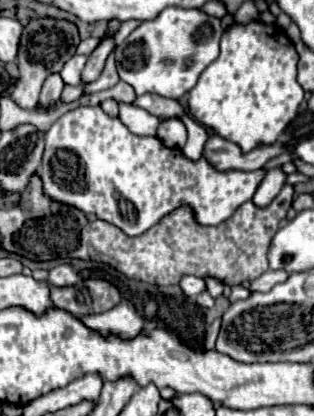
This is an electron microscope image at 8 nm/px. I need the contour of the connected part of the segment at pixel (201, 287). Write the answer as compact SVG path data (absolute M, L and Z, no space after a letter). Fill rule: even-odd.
M184 276L184 278L180 280L180 288L184 290L184 294L186 294L188 298L194 298L194 296L198 296L200 292L206 290L206 282L204 282L204 278L198 278L198 276Z

